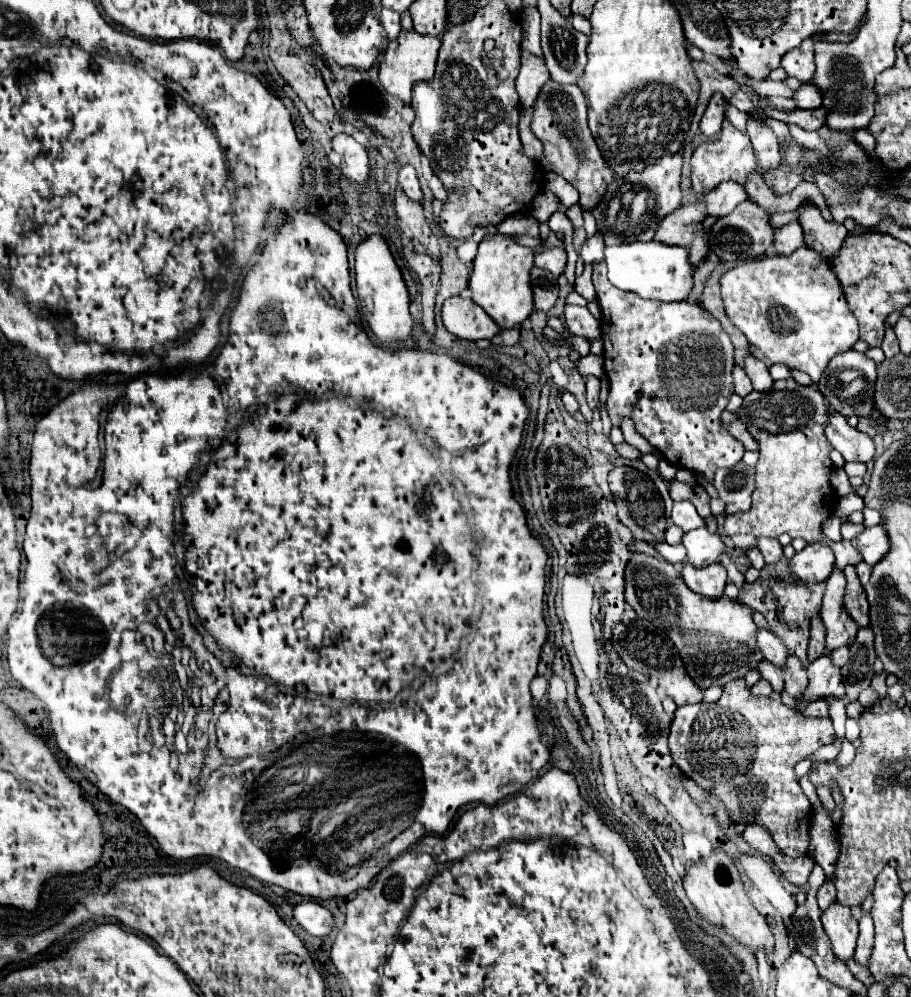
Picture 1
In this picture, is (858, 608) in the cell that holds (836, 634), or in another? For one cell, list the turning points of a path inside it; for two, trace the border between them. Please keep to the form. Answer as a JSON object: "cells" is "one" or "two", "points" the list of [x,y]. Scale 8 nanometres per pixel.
{"cells":"two","points":[[844,571],[846,588],[842,597],[842,609],[846,610],[846,615],[849,615],[850,619],[854,620],[858,629]]}

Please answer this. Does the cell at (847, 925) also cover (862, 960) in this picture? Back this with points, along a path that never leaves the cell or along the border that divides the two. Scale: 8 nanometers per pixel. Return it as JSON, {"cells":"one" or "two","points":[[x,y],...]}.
{"cells":"two","points":[[853,958],[859,935],[858,918]]}

